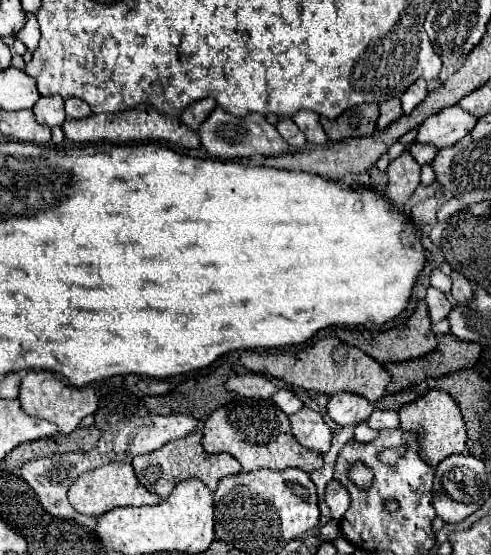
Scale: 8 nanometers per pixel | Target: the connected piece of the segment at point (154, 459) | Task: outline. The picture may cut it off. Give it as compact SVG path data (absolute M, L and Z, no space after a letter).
M198 430L190 432L188 436L184 436L180 440L172 440L168 444L164 444L162 448L154 450L154 452L136 456L132 460L132 466L134 466L138 482L146 490L158 494L160 498L168 498L170 492L172 492L172 488L178 482L188 480L188 478L202 480L206 484L206 488L214 492L218 488L218 480L222 476L240 472L240 462L236 462L230 454L208 454L208 452L204 452L204 448L202 448L202 432L198 432Z

